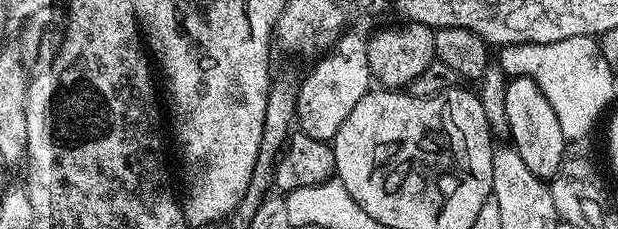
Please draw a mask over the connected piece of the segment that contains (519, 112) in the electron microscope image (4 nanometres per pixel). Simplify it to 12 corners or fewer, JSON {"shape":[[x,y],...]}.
{"shape":[[509,81],[502,112],[528,170],[544,181],[566,141],[536,82]]}

